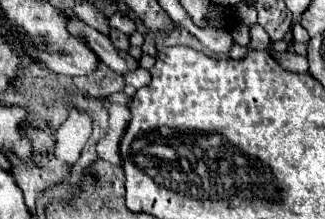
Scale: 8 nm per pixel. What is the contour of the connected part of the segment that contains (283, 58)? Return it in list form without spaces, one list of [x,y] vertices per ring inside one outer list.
[[[270,52],[286,70],[294,72],[308,72],[309,64],[306,56],[296,54],[296,52]]]

